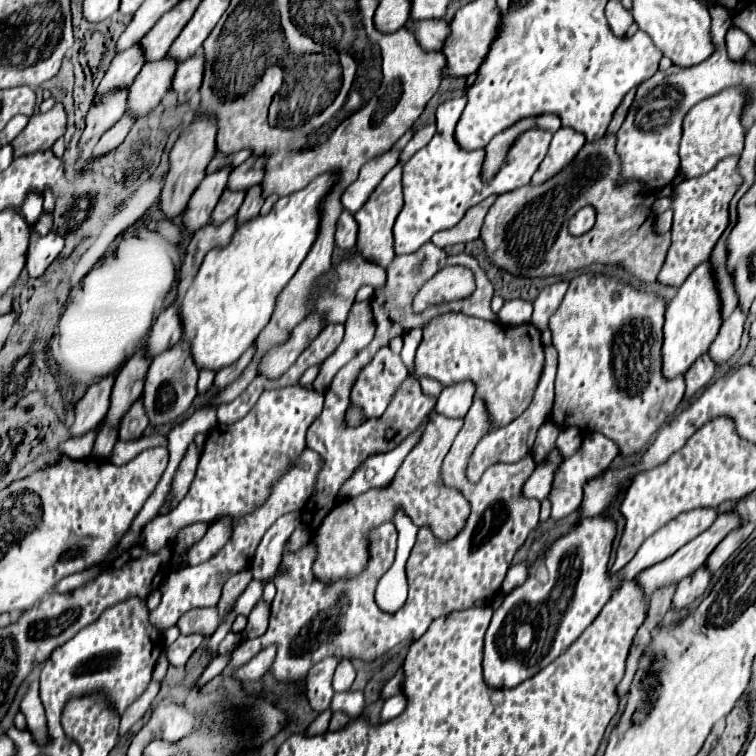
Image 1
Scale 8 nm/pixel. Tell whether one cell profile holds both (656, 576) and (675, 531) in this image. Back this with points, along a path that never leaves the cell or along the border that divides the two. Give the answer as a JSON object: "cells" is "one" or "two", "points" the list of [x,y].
{"cells":"two","points":[[637,579],[644,570],[651,568],[662,560],[666,560],[673,553],[678,552],[682,546],[688,544],[690,540],[705,532],[719,515]]}

